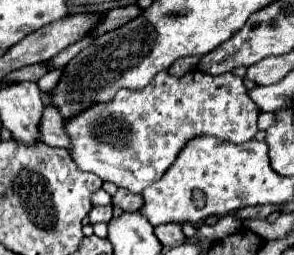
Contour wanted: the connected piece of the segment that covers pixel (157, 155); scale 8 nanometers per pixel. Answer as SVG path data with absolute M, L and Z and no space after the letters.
M192 70L182 78L174 78L168 72L160 72L146 88L142 90L126 90L122 88L116 98L108 104L96 104L86 112L64 122L64 128L72 140L72 158L80 170L96 174L104 182L112 182L120 188L126 188L134 194L140 194L146 186L160 180L162 174L176 160L182 146L202 134L216 136L220 140L228 140L234 144L248 142L256 136L256 118L260 110L250 100L242 78L228 72L220 76L210 76L200 70Z

